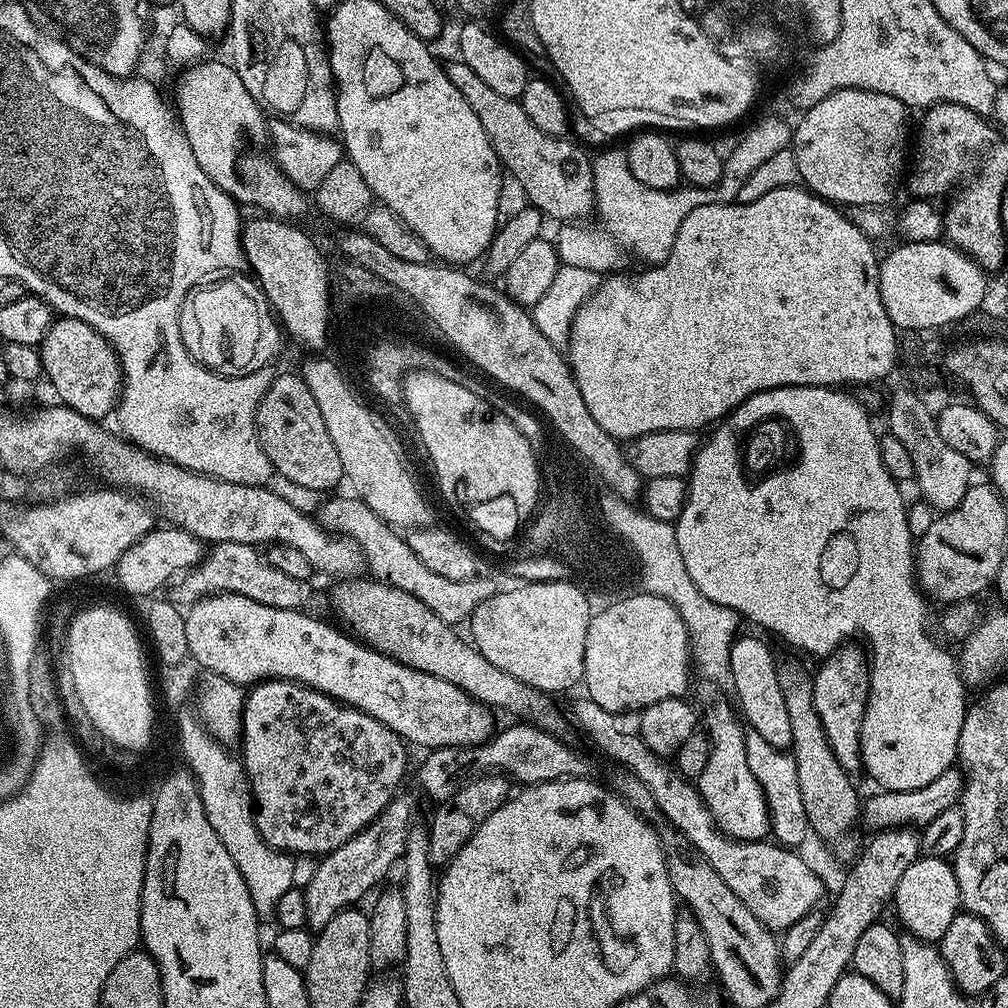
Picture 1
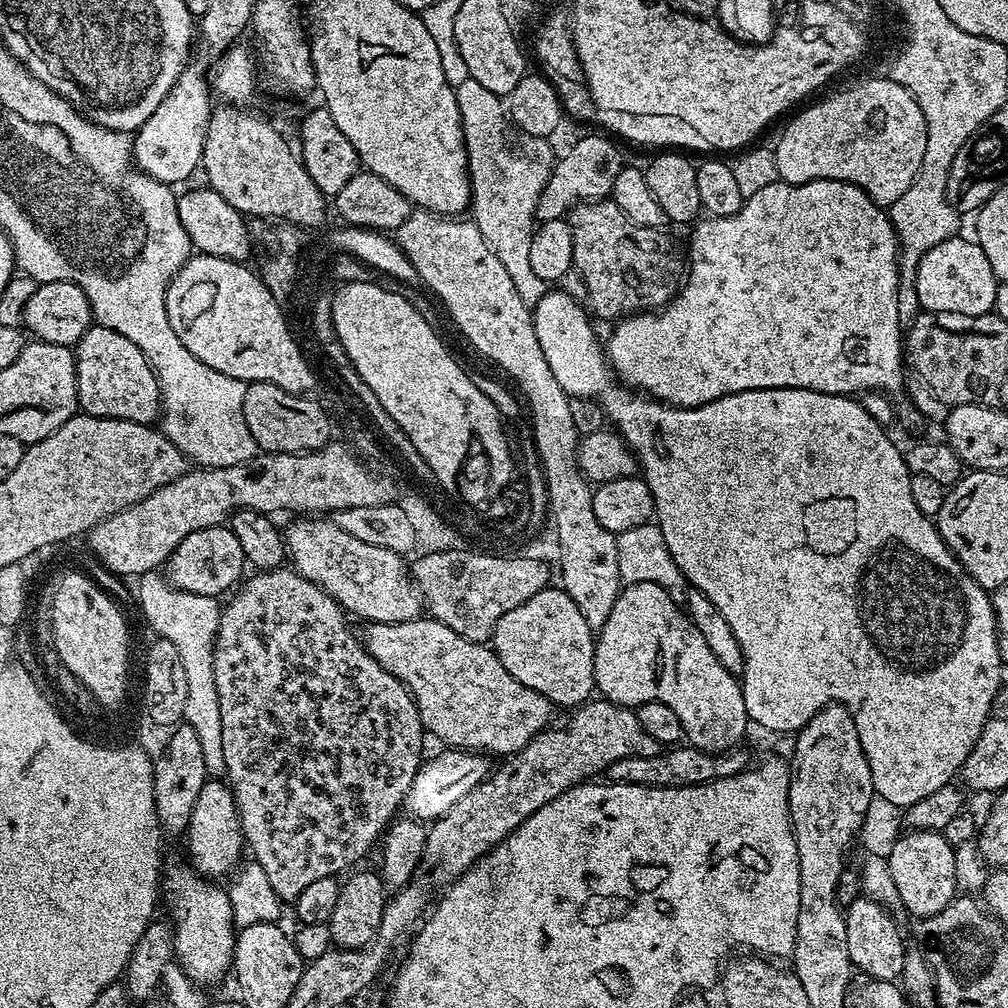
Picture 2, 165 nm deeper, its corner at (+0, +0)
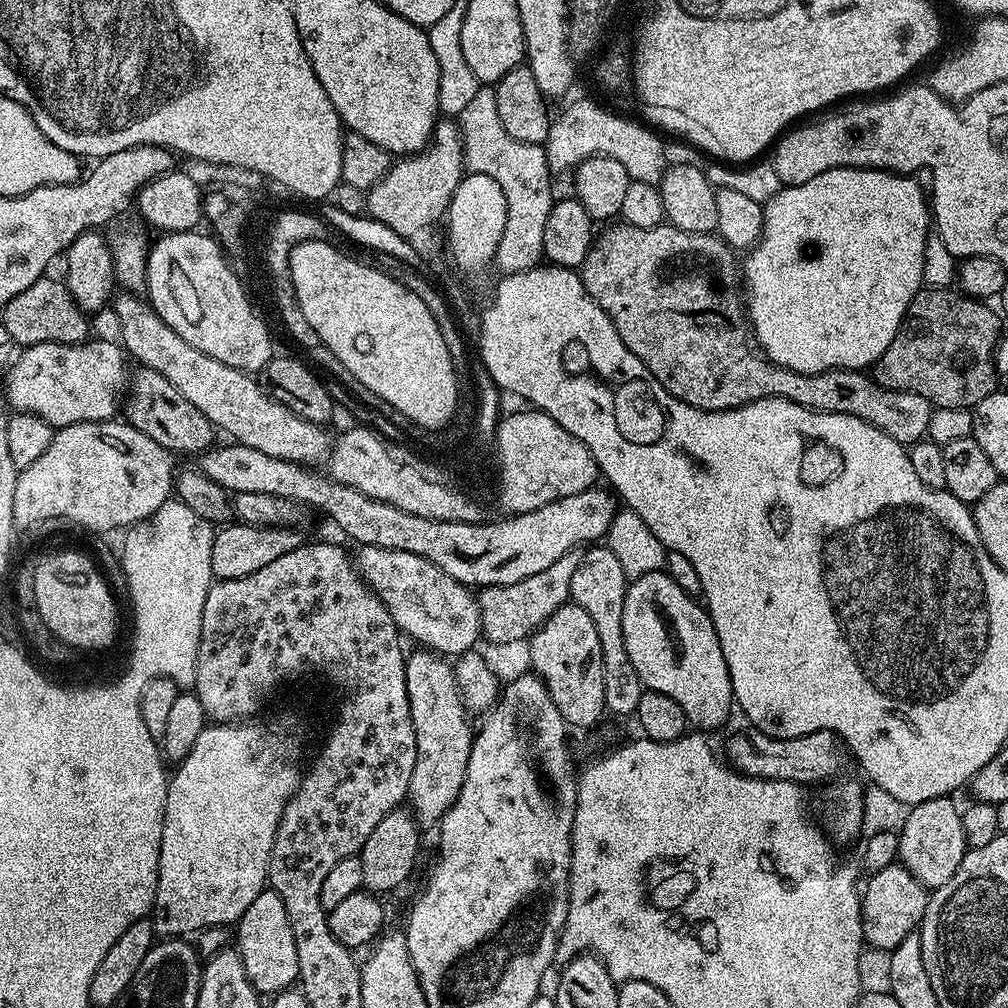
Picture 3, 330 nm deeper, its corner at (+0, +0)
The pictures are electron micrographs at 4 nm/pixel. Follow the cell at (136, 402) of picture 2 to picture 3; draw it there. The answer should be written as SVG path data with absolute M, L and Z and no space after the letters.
M141 367L139 371L140 373L136 376L136 396L130 397L129 400L127 397L123 401L123 419L133 424L138 430L142 430L142 434L154 438L158 446L174 454L181 454L180 452L203 454L213 447L214 429L212 423L206 418L206 414L202 414L202 410L198 410L198 406L188 401L175 386L170 386L170 382L162 378L162 374L145 367Z

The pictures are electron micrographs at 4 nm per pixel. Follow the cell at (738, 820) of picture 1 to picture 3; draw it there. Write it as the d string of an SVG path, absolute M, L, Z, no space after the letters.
M664 570L646 573L628 585L626 602L622 606L622 638L626 638L626 654L638 670L638 678L649 692L670 694L686 714L689 725L700 730L720 728L734 712L734 697L730 670L718 642L714 624L708 618L707 607L701 606L690 593L675 584Z

